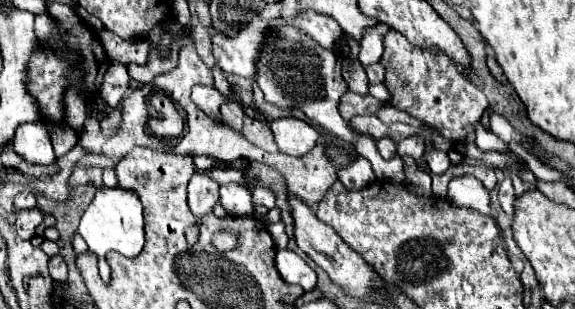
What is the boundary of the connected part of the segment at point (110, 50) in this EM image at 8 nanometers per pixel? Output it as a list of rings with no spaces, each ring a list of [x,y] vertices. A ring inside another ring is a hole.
[[[102,28],[98,32],[98,36],[100,36],[110,60],[116,60],[122,64],[130,64],[130,62],[144,64],[148,60],[148,52],[152,48],[152,42],[148,38],[138,40],[138,42],[126,42],[120,36],[108,32],[106,28]]]

